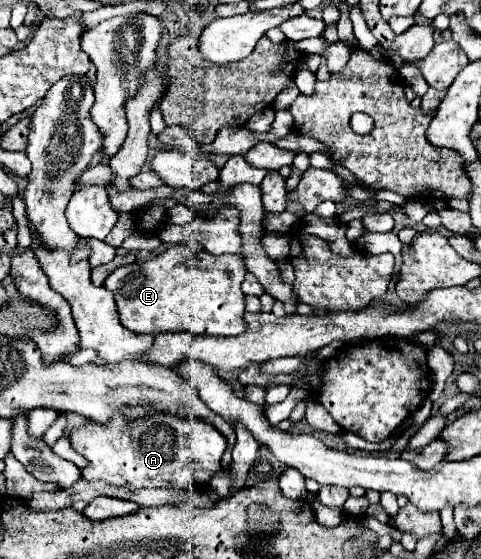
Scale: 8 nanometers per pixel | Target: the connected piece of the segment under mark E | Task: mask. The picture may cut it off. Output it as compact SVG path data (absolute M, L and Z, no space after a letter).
M198 243L174 245L168 251L160 253L156 259L146 263L132 263L118 267L104 283L108 291L114 293L120 323L134 333L180 333L190 331L194 335L218 335L218 337L236 337L242 335L248 325L244 321L246 297L240 291L240 285L246 275L246 263L242 255L212 255L200 249Z

